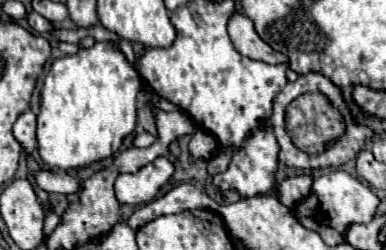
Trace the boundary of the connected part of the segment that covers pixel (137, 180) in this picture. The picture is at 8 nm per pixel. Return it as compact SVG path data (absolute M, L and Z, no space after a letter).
M158 157L134 175L118 175L116 179L116 199L120 205L142 205L152 201L160 187L174 173L174 165L168 157Z

